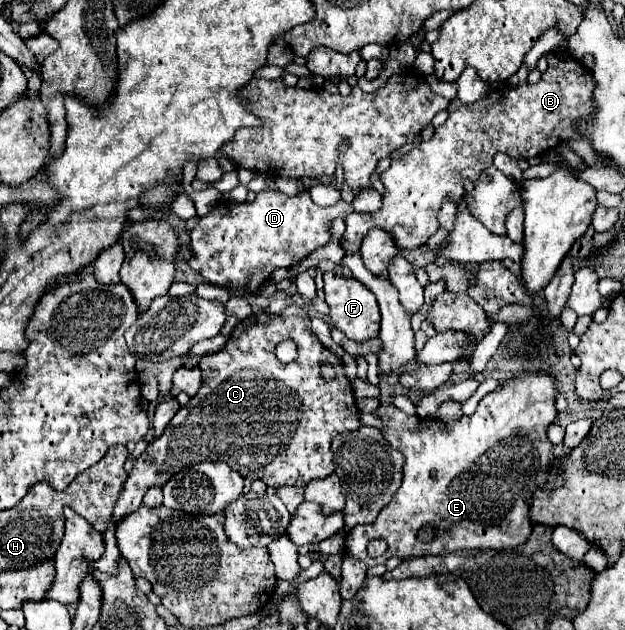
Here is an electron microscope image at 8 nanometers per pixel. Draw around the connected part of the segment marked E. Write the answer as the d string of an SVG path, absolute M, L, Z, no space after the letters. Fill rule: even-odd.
M521 376L517 380L507 380L501 390L485 396L471 416L463 416L457 422L423 420L419 416L409 416L395 408L391 398L381 400L379 408L373 414L379 416L383 422L383 438L387 438L387 442L391 442L391 446L395 446L405 456L403 486L393 496L391 504L387 504L379 512L377 520L371 526L355 526L351 530L345 540L347 552L371 568L375 564L383 564L391 556L409 560L419 554L441 554L461 548L515 548L527 542L533 530L529 506L535 490L555 490L559 478L551 472L557 456L553 454L553 444L547 438L547 428L553 424L553 418L557 414L555 396L557 384L551 376ZM421 526L431 526L435 530L435 540L431 544L423 544L417 540L417 532ZM373 538L385 538L389 548L383 556L371 558L369 564L367 542Z

